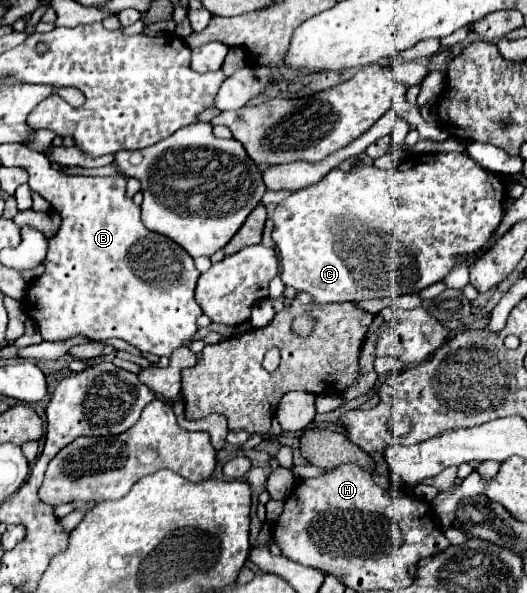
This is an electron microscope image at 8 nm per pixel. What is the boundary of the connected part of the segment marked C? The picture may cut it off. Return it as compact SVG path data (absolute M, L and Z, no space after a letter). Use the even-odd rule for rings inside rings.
M411 153L407 155L395 169L385 171L377 167L363 167L351 173L345 173L341 169L329 171L319 183L309 185L305 189L295 191L291 197L281 201L273 215L273 241L281 255L281 279L285 285L295 287L297 291L307 291L315 297L317 303L343 303L343 301L363 301L363 299L375 299L375 297L399 297L405 293L419 293L421 289L441 281L451 269L453 269L453 257L459 253L471 253L485 245L485 241L491 237L493 229L499 227L503 219L503 199L505 199L505 185L499 179L499 175L483 169L477 161L473 161L467 153Z

